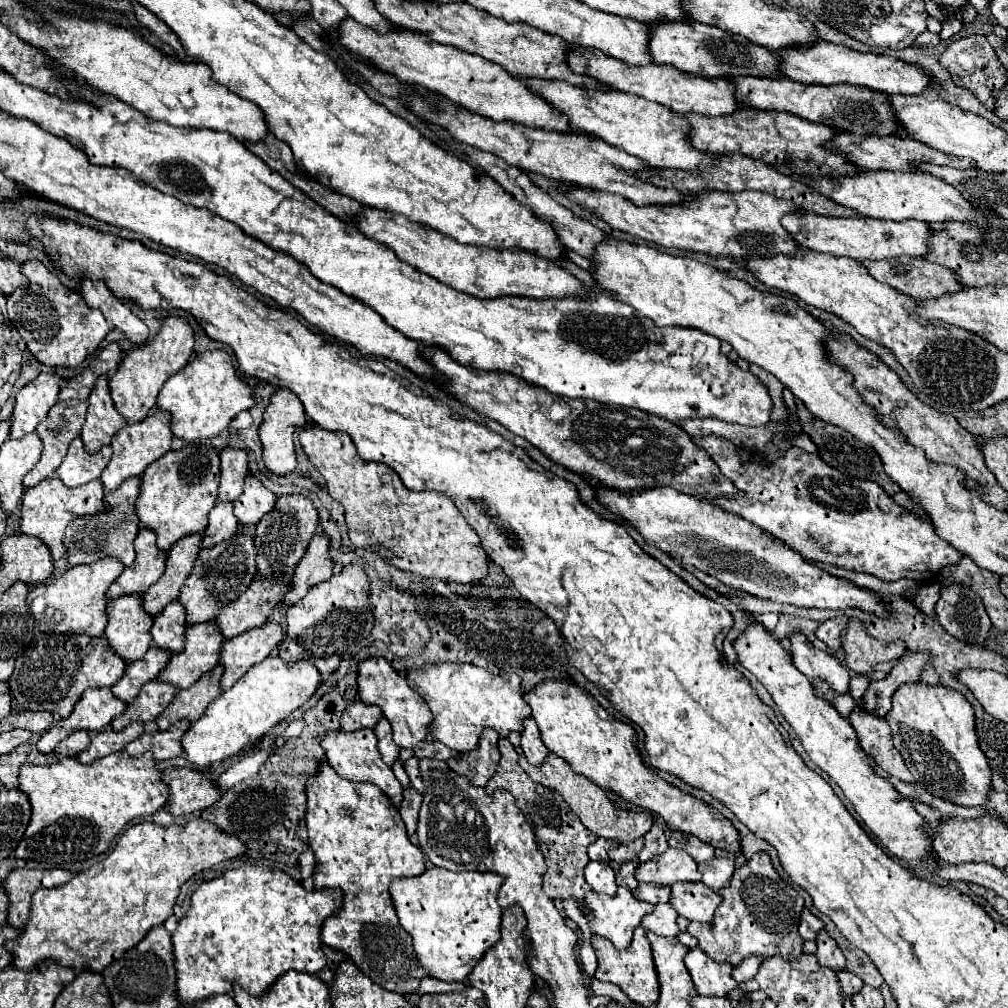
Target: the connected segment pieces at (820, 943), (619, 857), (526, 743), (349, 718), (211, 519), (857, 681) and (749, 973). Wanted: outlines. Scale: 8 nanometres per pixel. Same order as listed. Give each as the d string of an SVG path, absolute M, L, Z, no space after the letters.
M820 930L820 938L816 938L816 958L822 966L828 966L832 970L842 970L846 966L846 958L836 946L836 942L826 934L826 930Z
M638 838L636 842L624 842L624 844L618 844L618 846L614 846L610 852L608 852L608 858L612 860L612 862L628 862L628 860L636 860L636 856L638 856L638 852L640 852L640 848L642 848L642 842L644 838Z
M524 718L522 724L524 724L522 738L520 738L522 752L526 754L528 762L532 762L534 766L540 766L542 760L546 758L546 754L548 754L548 748L544 746L544 742L540 738L540 732L538 732L538 726L536 726L534 718Z
M360 700L348 704L348 708L344 710L342 718L340 718L340 726L342 730L358 730L358 728L374 728L374 724L378 722L380 718L380 708L378 706L368 706L368 704L362 704Z
M218 502L208 514L208 526L202 536L202 548L212 548L238 532L238 520L232 514L232 504Z
M856 674L854 677L851 677L850 693L856 702L862 699L868 689L869 684L870 680L863 675Z
M756 956L746 958L744 962L740 962L740 966L736 966L736 968L734 968L734 978L736 978L738 982L752 980L752 978L756 976L758 966L762 966L762 962L764 962L764 958L756 958Z

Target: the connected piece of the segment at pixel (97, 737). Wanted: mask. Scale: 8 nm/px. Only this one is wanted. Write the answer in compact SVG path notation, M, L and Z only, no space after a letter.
M106 728L92 736L88 750L82 750L80 754L76 754L76 760L82 764L88 764L120 750L124 750L124 732L112 732L110 728Z

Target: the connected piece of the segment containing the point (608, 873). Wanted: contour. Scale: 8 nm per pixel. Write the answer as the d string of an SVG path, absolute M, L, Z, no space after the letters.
M590 862L584 870L586 882L592 886L594 892L602 894L616 894L616 872L608 862Z

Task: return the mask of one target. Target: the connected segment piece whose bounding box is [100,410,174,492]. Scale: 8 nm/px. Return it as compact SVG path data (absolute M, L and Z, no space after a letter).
M154 410L146 420L138 424L126 424L122 430L118 430L110 444L114 454L100 476L100 482L104 484L106 492L114 492L126 478L132 478L132 476L138 478L148 464L152 464L172 448L172 440L174 436L170 432L170 414L164 410Z

